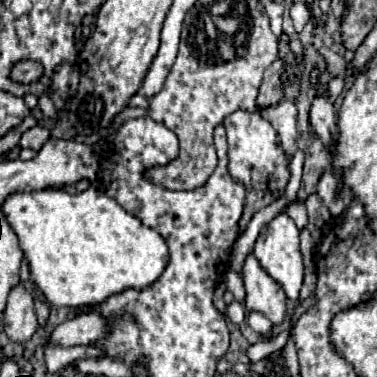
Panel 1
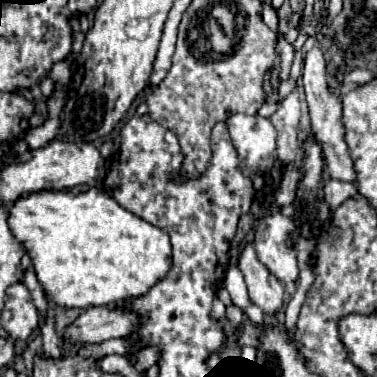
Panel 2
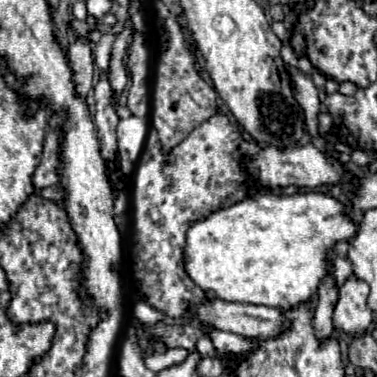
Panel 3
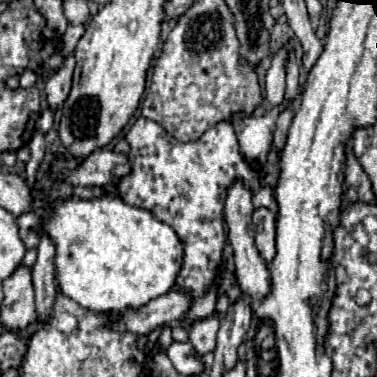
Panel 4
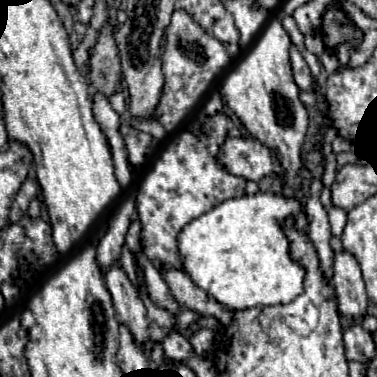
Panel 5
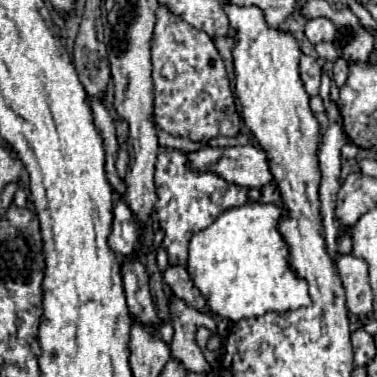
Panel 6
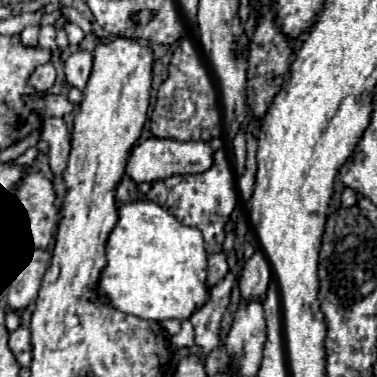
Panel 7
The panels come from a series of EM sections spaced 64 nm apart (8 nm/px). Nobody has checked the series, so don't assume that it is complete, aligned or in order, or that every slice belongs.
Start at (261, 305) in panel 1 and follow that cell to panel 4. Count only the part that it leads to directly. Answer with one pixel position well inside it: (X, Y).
(253, 275)

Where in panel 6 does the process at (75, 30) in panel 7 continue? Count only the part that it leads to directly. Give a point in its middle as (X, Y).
(321, 29)

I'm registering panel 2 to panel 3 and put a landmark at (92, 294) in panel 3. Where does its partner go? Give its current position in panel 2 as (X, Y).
(308, 293)

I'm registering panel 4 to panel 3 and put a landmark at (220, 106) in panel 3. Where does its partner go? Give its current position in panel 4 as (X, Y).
(140, 107)

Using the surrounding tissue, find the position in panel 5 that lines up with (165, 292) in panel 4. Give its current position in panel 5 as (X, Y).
(202, 285)

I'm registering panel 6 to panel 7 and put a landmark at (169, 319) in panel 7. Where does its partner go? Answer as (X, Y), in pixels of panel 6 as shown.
(220, 322)

